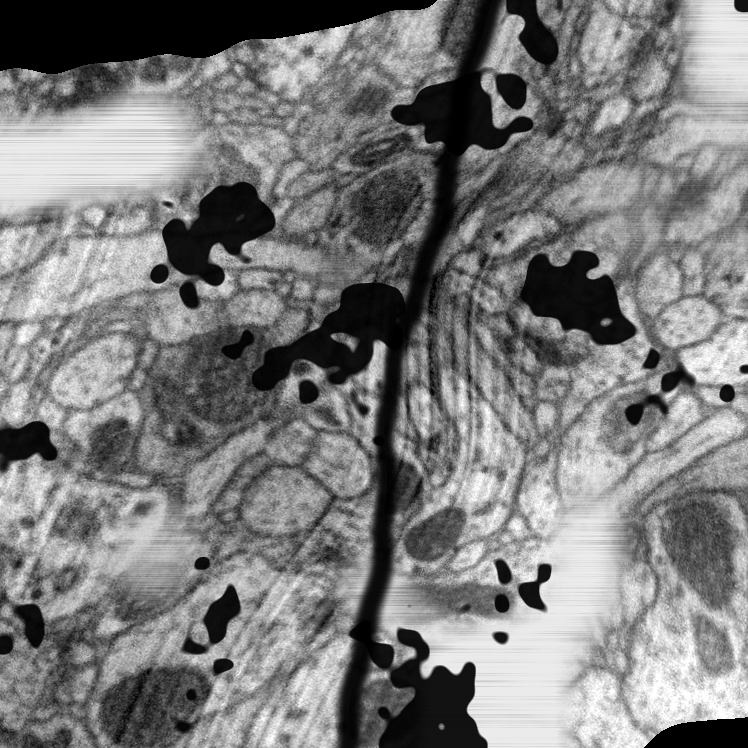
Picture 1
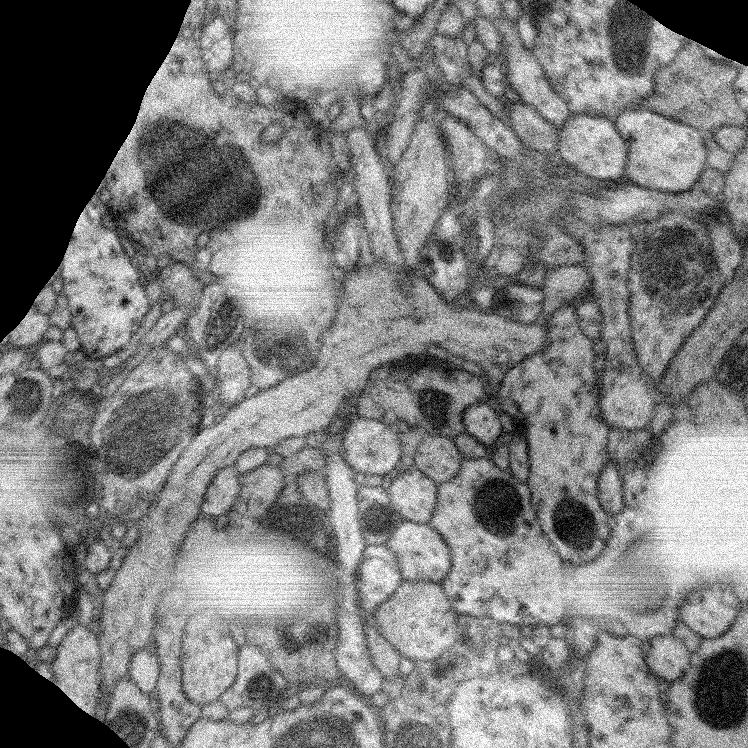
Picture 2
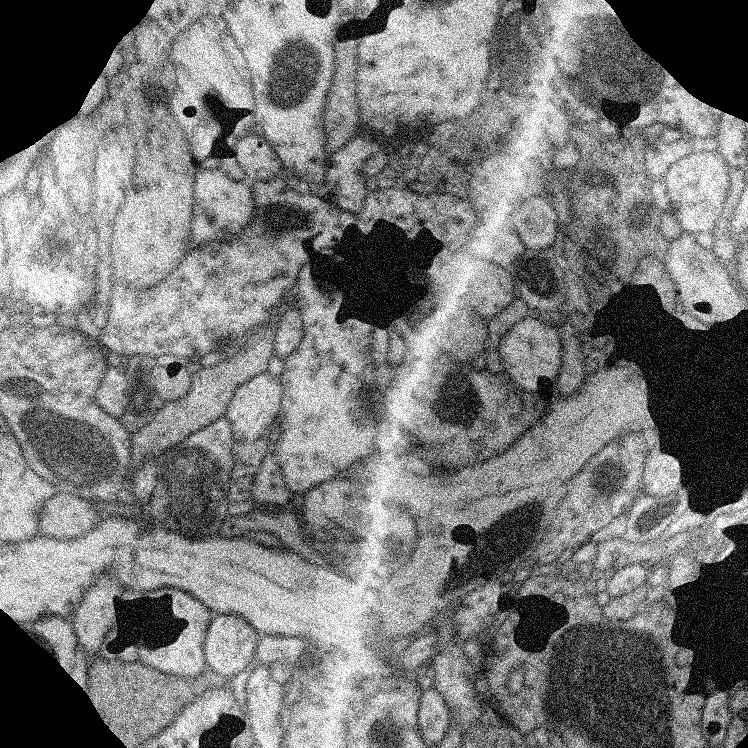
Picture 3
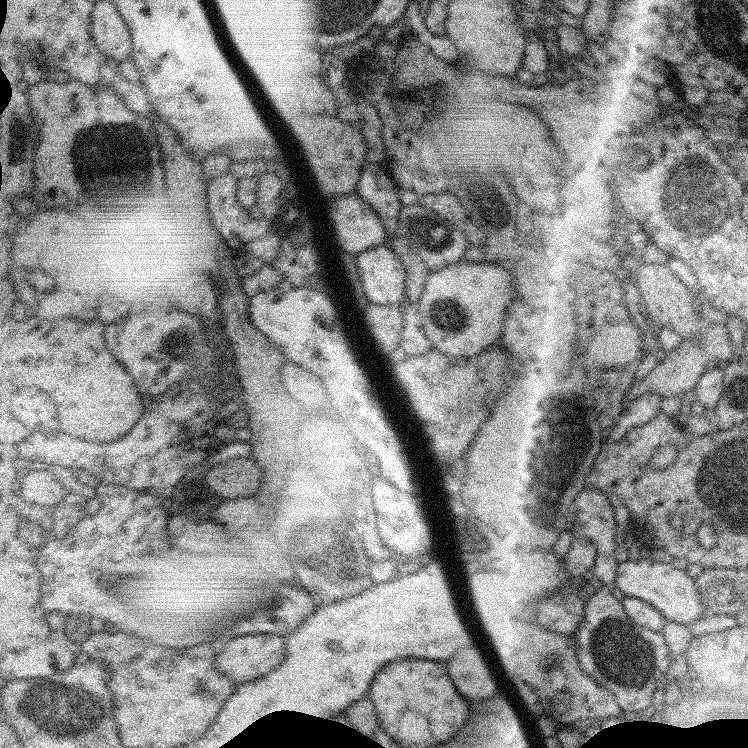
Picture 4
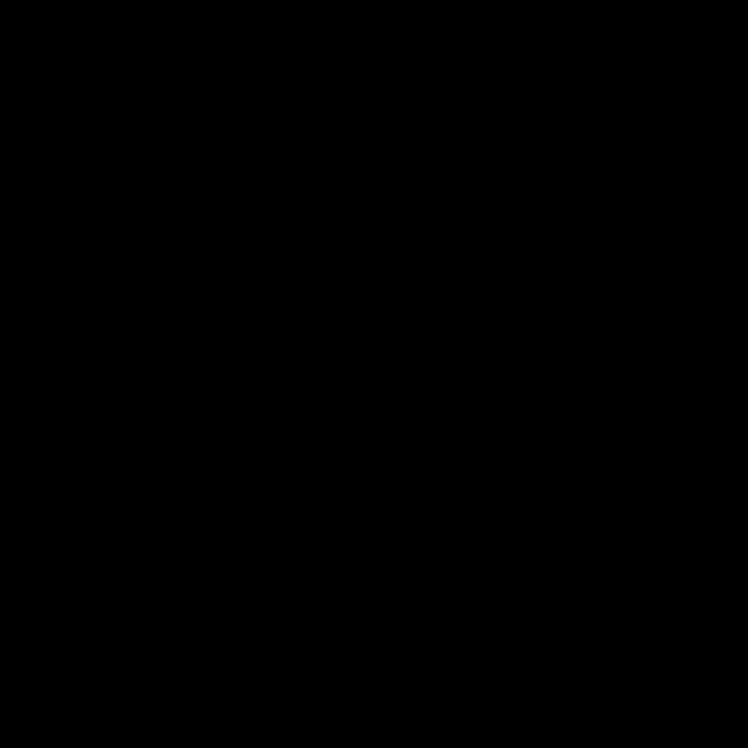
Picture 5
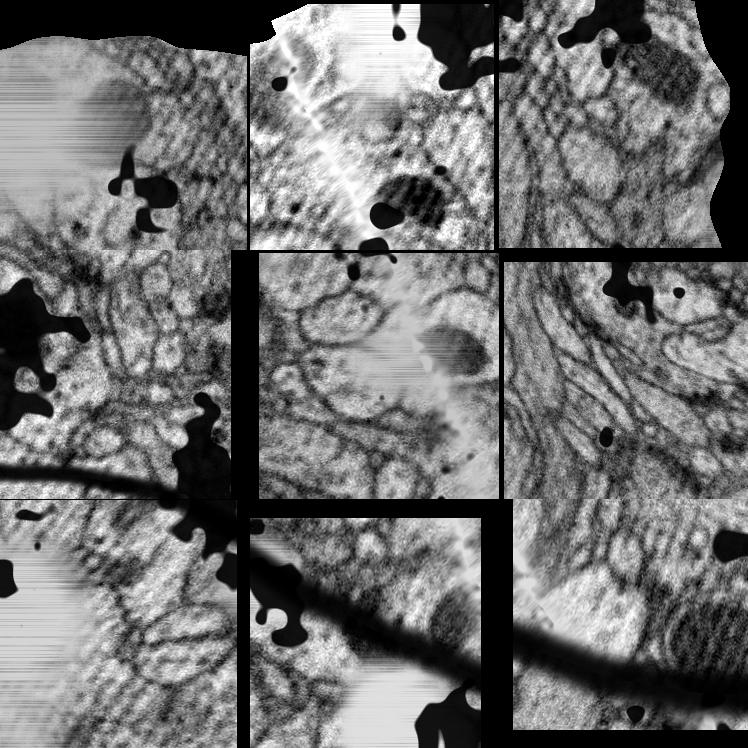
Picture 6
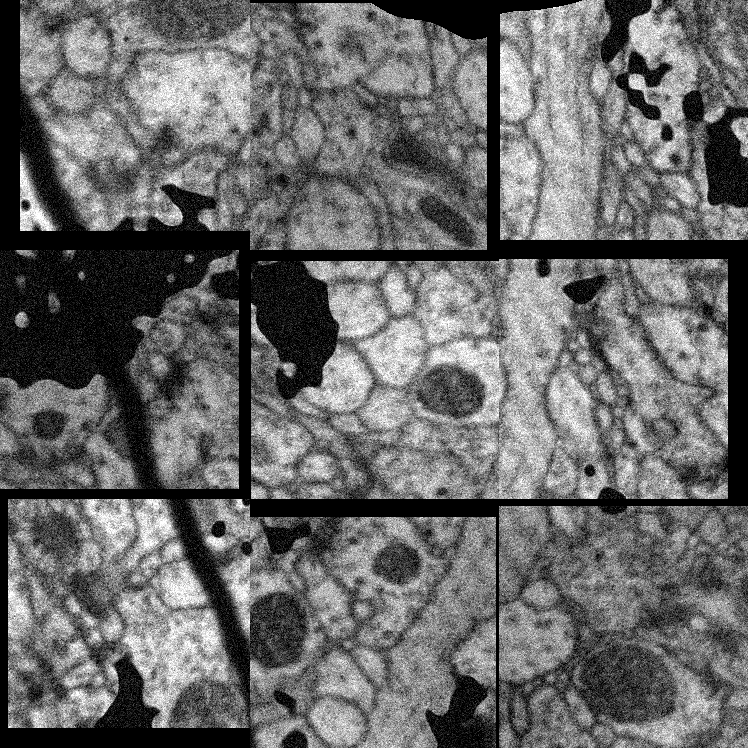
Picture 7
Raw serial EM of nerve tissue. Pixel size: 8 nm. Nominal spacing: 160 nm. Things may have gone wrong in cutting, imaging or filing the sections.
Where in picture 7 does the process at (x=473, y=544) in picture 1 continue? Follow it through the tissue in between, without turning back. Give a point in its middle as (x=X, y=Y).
(x=225, y=475)

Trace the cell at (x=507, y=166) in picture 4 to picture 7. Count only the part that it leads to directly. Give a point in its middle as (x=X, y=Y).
(x=513, y=170)

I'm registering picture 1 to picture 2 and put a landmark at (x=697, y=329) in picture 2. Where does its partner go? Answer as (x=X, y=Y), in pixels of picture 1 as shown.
(x=607, y=488)

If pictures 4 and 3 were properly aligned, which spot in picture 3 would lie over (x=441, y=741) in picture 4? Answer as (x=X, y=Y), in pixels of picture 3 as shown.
(x=168, y=675)

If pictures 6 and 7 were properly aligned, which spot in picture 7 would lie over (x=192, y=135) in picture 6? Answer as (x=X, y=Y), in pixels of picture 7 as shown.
(x=255, y=53)

